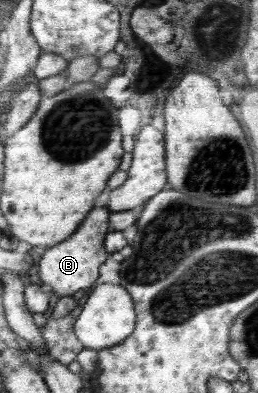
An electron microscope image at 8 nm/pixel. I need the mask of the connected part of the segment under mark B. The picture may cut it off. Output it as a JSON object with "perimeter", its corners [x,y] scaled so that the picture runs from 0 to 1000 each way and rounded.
{"perimeter":[[[415,524],[360,532],[360,542],[345,539],[345,557],[314,567],[314,583],[298,580],[298,593],[267,601],[267,613],[240,613],[233,621],[205,623],[178,631],[167,644],[151,674],[143,674],[143,700],[159,710],[159,720],[194,725],[205,746],[236,756],[287,753],[291,746],[329,735],[333,730],[357,733],[372,715],[384,710],[388,679],[407,662],[419,659],[422,644],[415,628],[403,623],[411,598],[430,588],[430,547],[434,534]]]}

